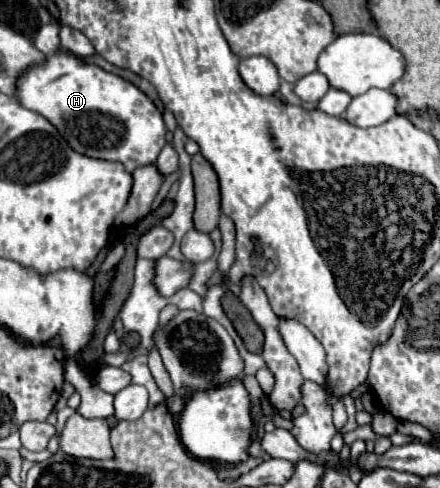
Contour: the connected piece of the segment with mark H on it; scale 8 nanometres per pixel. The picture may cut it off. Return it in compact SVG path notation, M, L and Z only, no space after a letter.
M53 54L47 58L47 66L31 66L23 78L19 78L19 102L27 106L29 110L35 110L43 114L57 130L67 138L69 146L81 154L87 154L91 158L103 158L103 160L117 160L127 166L127 170L135 170L139 166L153 164L161 152L161 148L167 144L165 134L165 122L161 118L161 112L157 106L147 98L137 86L123 80L117 74L105 72L99 66L87 64L71 54Z

